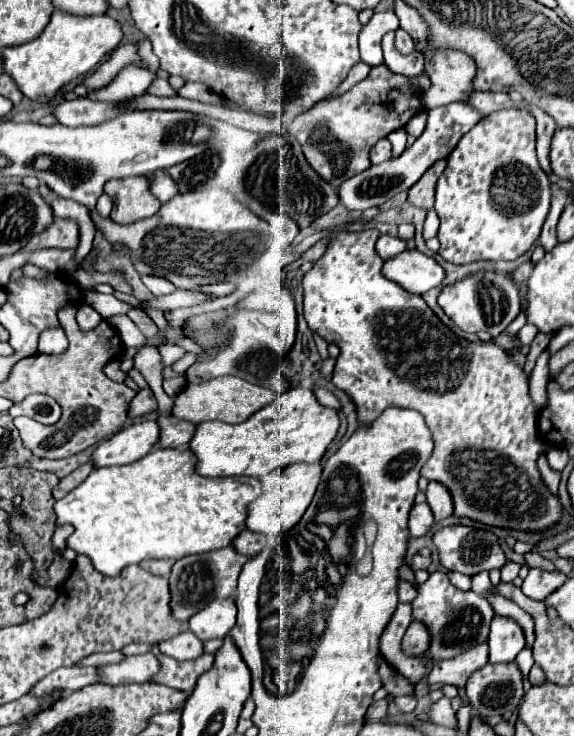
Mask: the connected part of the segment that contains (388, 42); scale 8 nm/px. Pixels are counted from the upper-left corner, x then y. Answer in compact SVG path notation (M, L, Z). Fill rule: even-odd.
M392 31L384 35L382 51L384 51L384 63L392 73L398 73L398 75L404 75L404 77L420 77L420 75L424 75L422 55L418 55L418 51L414 51L410 55L402 55L394 47L394 33Z

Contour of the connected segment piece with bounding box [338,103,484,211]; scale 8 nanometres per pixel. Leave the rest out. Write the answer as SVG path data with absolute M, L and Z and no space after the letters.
M450 103L450 105L438 107L438 109L430 109L428 111L428 125L426 125L424 133L400 157L390 159L390 161L380 163L380 165L372 165L366 171L362 171L362 173L346 179L344 183L340 183L340 187L338 187L340 203L346 209L364 211L364 209L378 207L378 205L386 203L390 197L394 197L400 191L408 190L436 161L446 159L454 151L454 147L458 145L462 135L466 135L482 117L484 115L478 113L468 103Z

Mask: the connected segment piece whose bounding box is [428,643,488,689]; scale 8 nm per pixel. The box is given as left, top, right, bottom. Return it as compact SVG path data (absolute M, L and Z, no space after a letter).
M480 643L470 651L446 661L438 661L428 675L428 683L446 683L462 689L472 671L484 667L488 663L488 643Z

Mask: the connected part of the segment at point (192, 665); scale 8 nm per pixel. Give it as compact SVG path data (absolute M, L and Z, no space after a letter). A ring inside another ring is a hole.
M204 653L190 661L176 661L172 657L158 655L158 661L160 661L160 671L150 681L172 687L176 691L184 691L190 695L198 675L202 675L204 671L208 671L212 667L214 655Z

